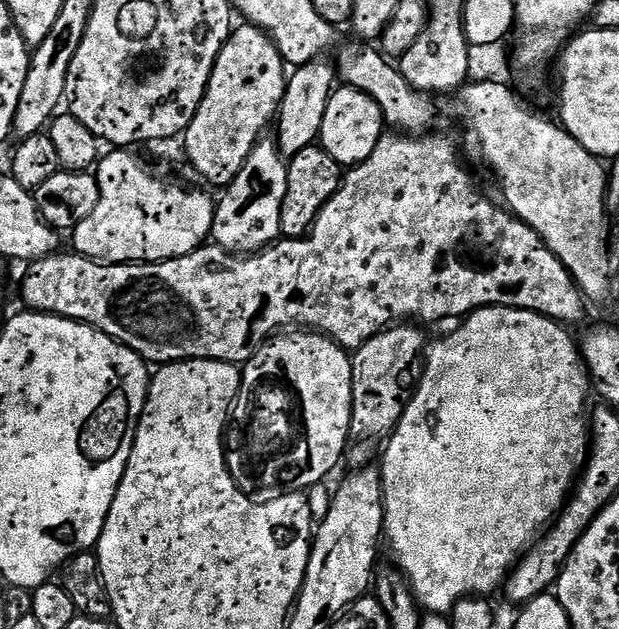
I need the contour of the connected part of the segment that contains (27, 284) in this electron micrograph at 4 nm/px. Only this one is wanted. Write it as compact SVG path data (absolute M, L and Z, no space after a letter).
M403 132L384 133L382 140L373 148L373 156L359 166L350 167L343 175L339 190L321 208L315 222L309 227L302 238L283 238L270 245L258 254L240 256L230 254L214 244L204 244L194 250L189 256L181 256L164 262L128 262L125 266L113 266L106 262L94 262L92 258L74 252L56 252L39 258L26 267L27 275L23 278L23 302L28 311L40 314L56 314L62 318L71 318L75 322L84 322L86 326L105 332L113 340L125 344L133 352L137 352L148 364L166 364L169 362L188 362L189 360L217 360L218 362L234 362L246 364L262 346L268 345L271 339L288 328L306 328L311 332L325 334L332 338L337 345L348 352L354 352L364 346L373 336L377 336L387 327L402 323L404 320L414 320L416 323L443 322L446 318L462 319L472 310L480 310L486 306L508 306L518 310L532 310L545 317L553 319L568 328L575 328L578 322L587 318L588 299L584 298L575 278L557 260L557 256L545 244L545 240L529 224L515 217L510 210L504 208L498 201L486 198L479 191L475 178L463 167L459 159L459 150L447 138L432 133L430 136L408 136Z

